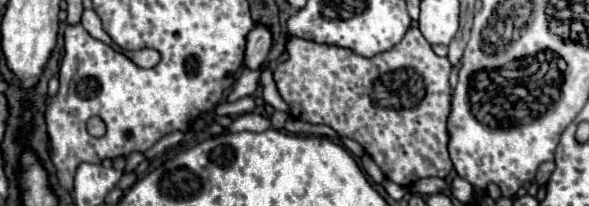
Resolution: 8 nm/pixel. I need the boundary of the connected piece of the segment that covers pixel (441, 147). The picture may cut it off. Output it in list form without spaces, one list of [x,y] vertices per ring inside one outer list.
[[[409,28],[397,46],[373,58],[363,58],[351,50],[315,44],[297,36],[285,36],[285,50],[289,58],[275,70],[275,80],[279,94],[287,102],[289,112],[295,120],[325,124],[339,136],[359,142],[373,158],[373,162],[381,168],[381,172],[395,184],[409,186],[413,184],[413,176],[415,180],[429,176],[449,178],[449,174],[453,172],[453,164],[447,152],[451,64],[447,58],[439,58],[433,52],[419,28]]]

